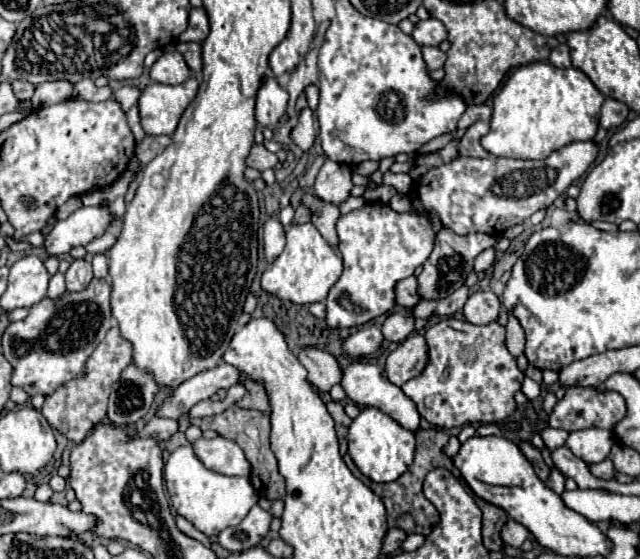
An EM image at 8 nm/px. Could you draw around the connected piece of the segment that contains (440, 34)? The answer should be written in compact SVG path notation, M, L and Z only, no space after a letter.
M431 17L427 21L419 21L411 35L419 45L439 45L447 39L447 29L441 21Z

